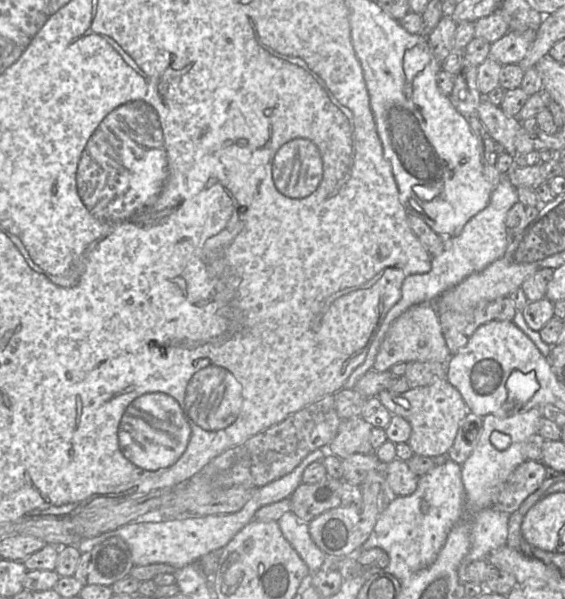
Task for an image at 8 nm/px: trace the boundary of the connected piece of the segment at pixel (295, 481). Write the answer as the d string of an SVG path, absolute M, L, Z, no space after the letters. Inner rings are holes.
M316 449L308 454L290 473L256 489L251 499L235 513L184 515L180 518L167 518L161 522L130 522L115 530L86 538L77 545L77 548L80 553L86 553L107 538L119 536L128 545L134 566L163 563L172 565L175 569L181 569L196 562L203 555L214 550L222 550L244 526L254 519L254 514L261 507L289 498L302 483L305 468L314 461L322 460L326 452L328 452L327 449Z

